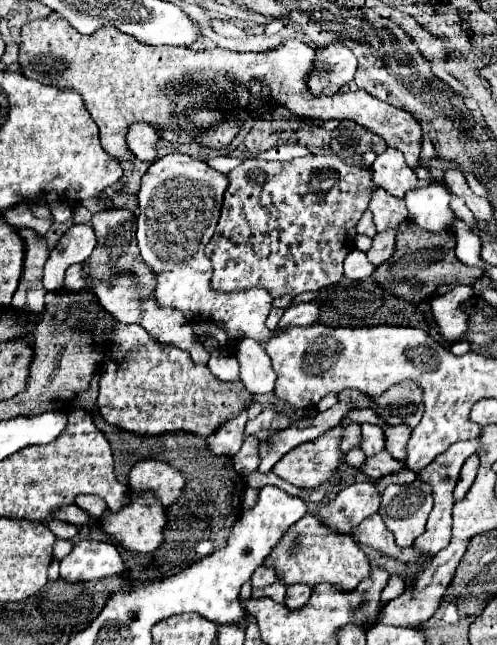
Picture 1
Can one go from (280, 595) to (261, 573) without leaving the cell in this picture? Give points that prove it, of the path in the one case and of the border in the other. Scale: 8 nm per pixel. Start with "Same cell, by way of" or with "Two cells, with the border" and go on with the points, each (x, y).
Two cells, with the border (253, 591), (271, 586), (272, 584), (274, 584), (274, 582), (277, 582), (278, 580)

